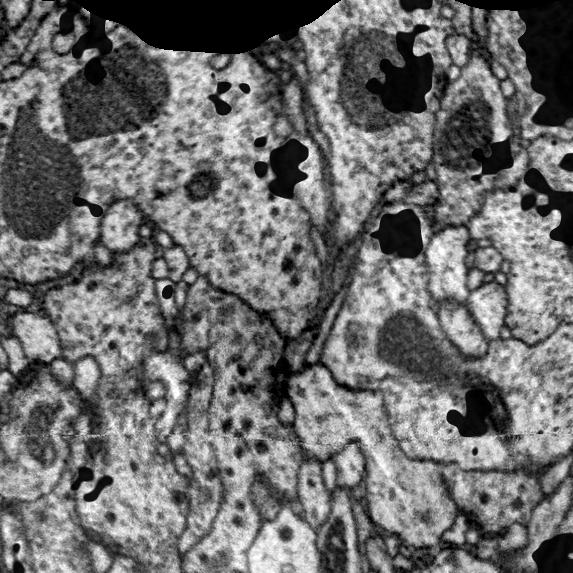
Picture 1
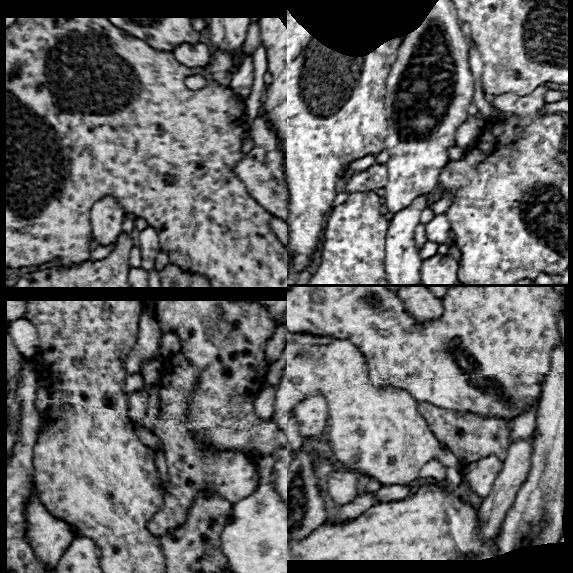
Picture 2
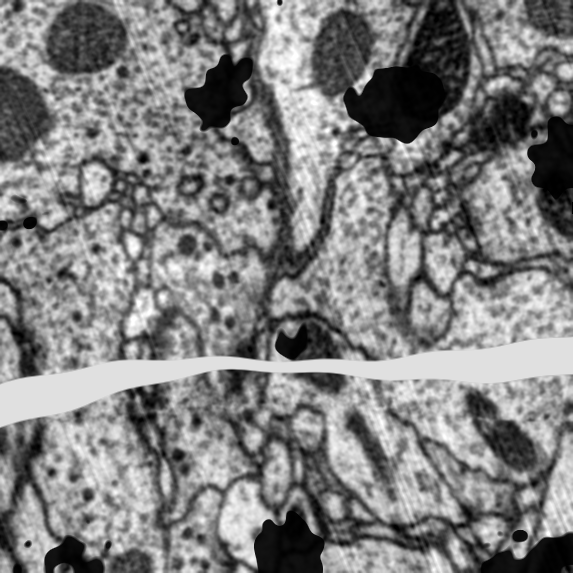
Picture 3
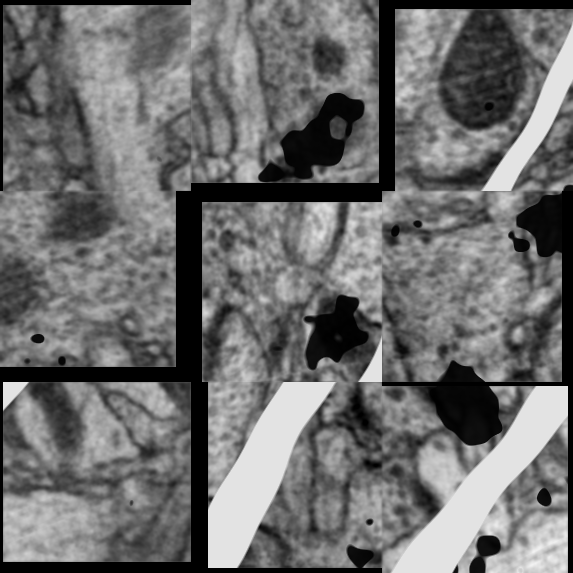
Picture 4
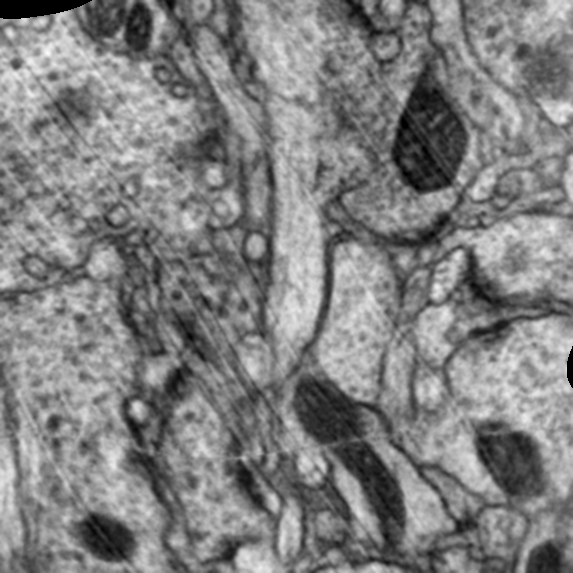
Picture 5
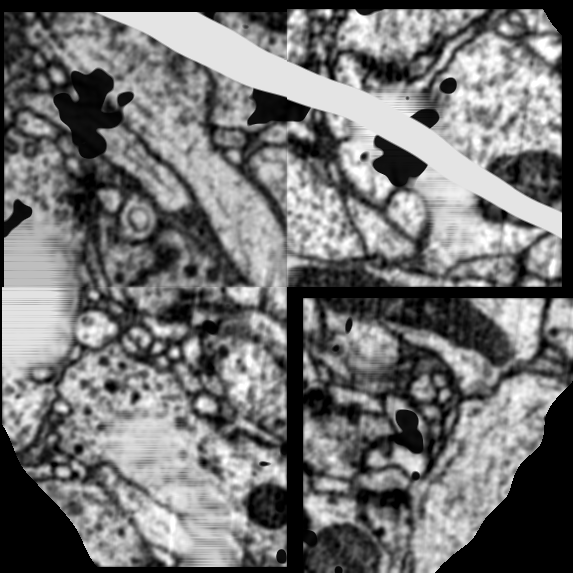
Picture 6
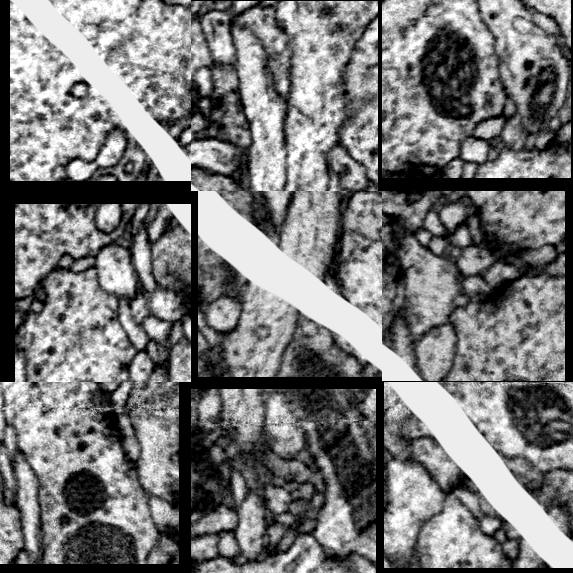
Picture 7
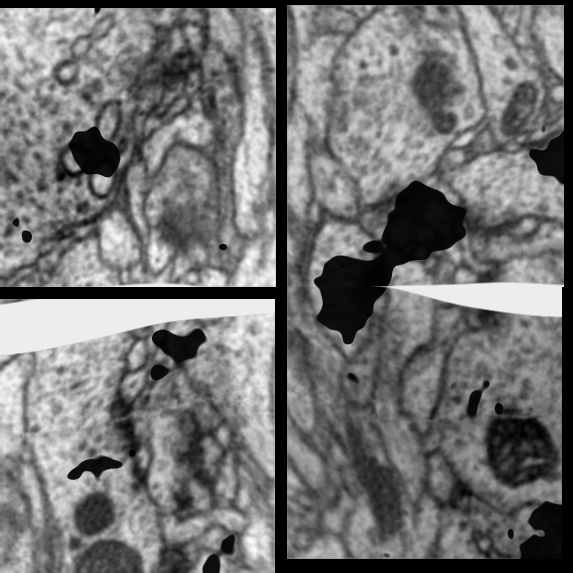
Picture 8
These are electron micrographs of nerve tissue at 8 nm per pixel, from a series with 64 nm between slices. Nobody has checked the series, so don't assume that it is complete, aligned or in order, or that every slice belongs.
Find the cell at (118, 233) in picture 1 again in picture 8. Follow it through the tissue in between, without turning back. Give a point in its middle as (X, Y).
(119, 243)

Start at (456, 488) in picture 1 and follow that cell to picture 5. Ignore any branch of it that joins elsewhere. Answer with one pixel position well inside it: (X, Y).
(465, 509)

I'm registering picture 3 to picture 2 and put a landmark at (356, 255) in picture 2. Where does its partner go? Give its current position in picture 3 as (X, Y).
(359, 215)

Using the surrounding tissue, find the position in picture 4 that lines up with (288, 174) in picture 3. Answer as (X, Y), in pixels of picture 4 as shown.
(114, 177)

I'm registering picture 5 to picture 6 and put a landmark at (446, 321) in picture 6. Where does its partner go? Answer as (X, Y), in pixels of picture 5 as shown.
(372, 481)

